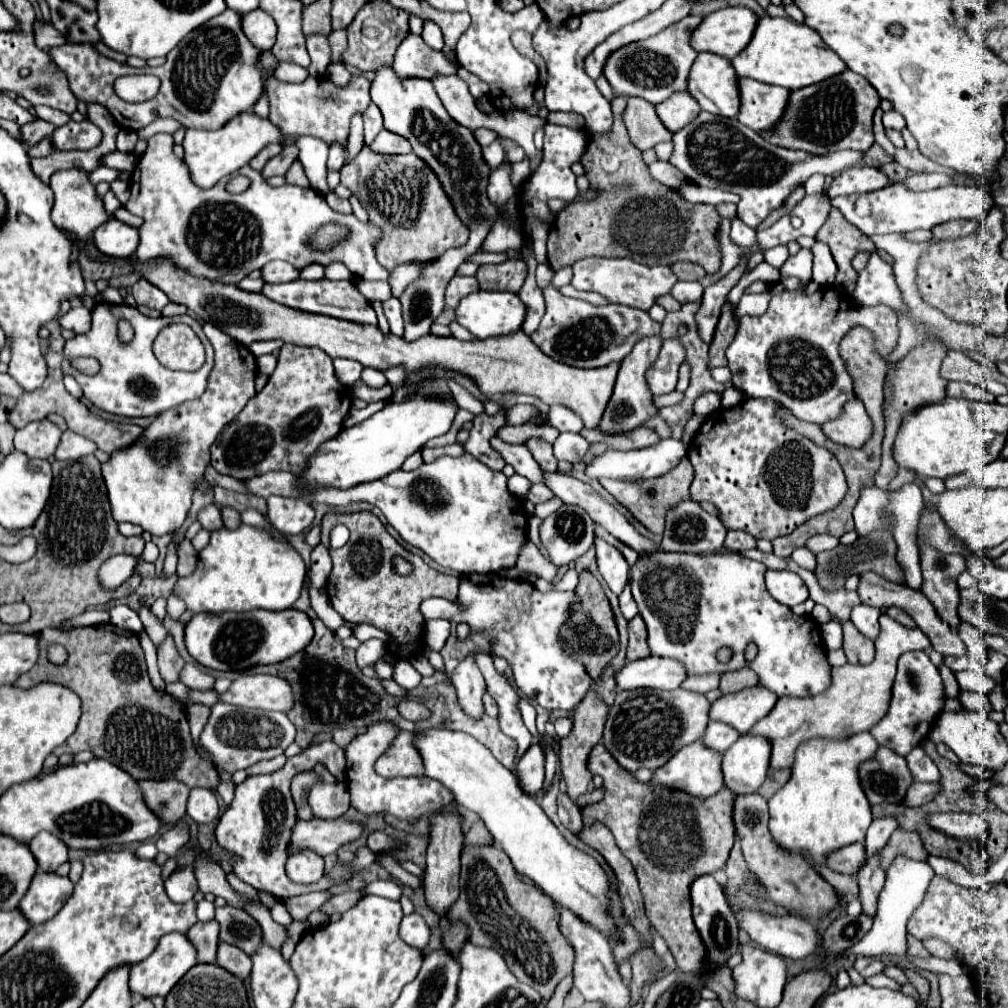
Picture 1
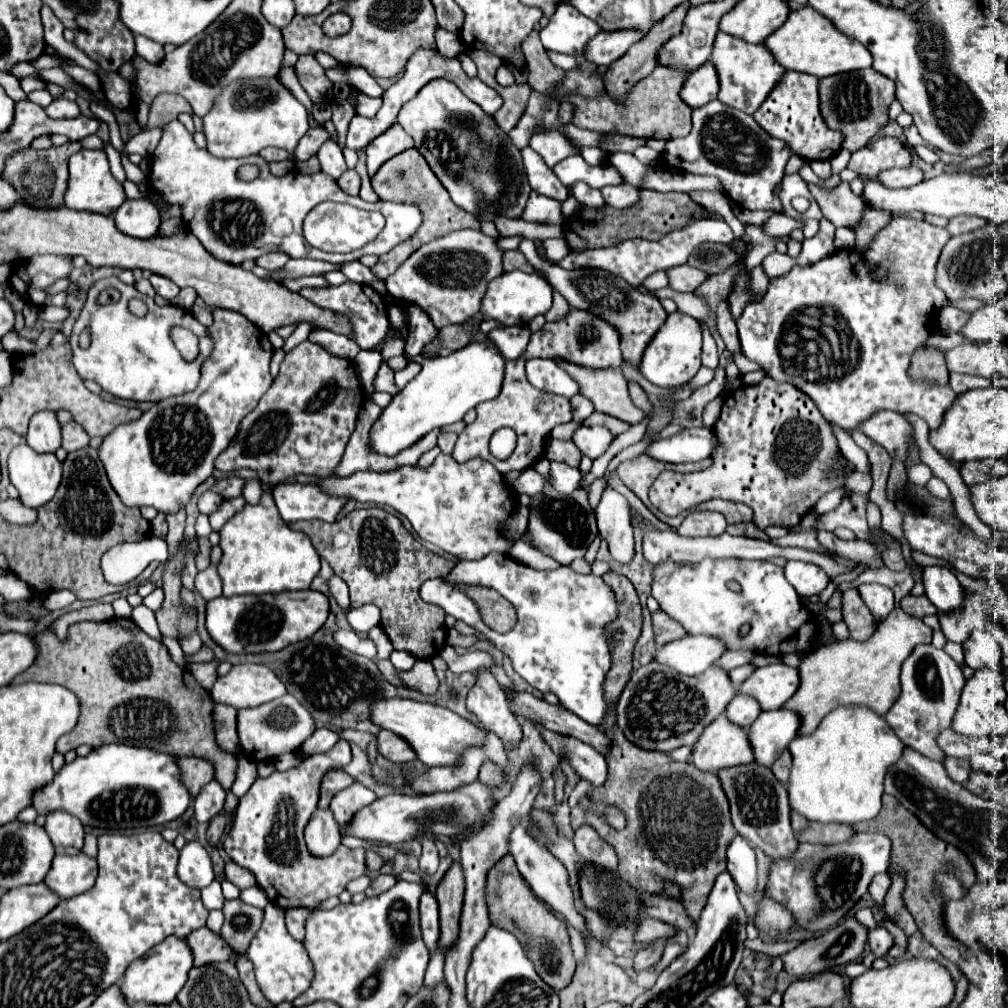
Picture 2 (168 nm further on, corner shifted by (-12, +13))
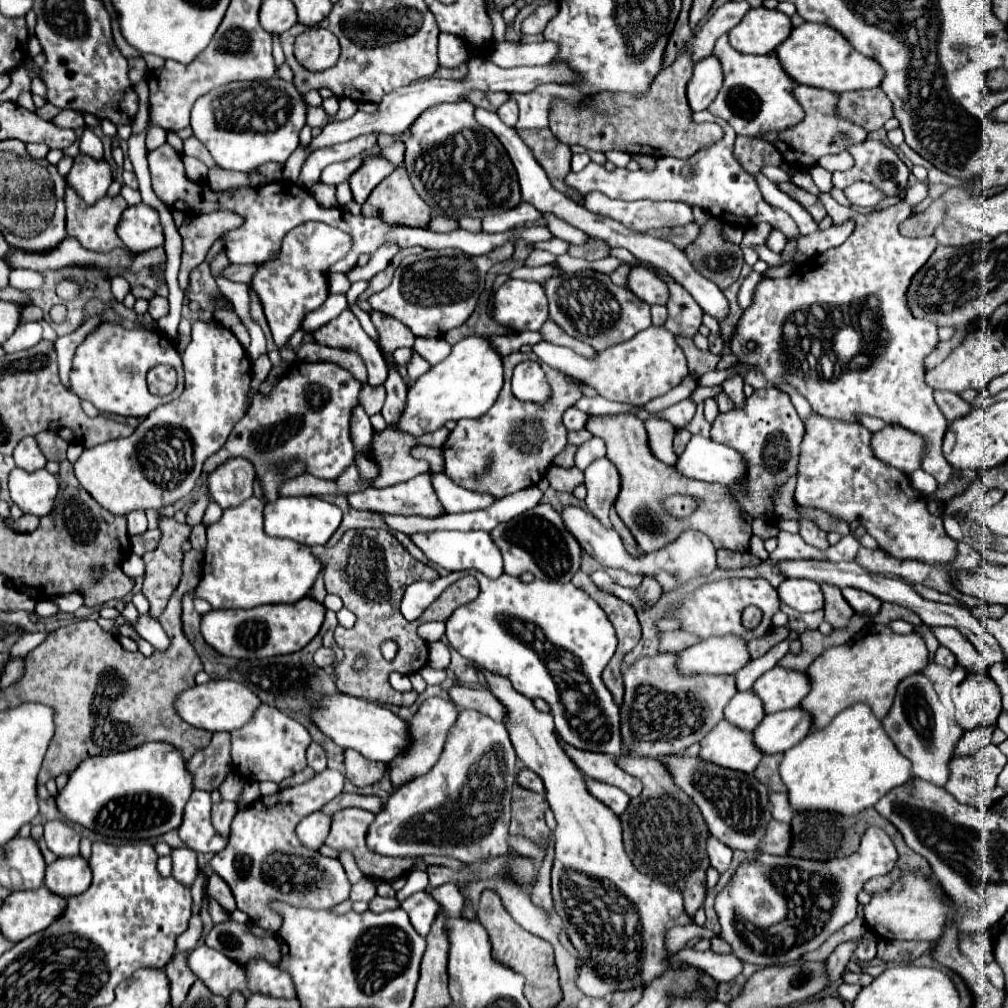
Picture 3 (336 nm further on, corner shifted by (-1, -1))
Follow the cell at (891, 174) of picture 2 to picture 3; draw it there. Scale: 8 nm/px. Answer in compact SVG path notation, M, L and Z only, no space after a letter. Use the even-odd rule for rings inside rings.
M853 182L843 190L843 194L853 206L861 206L861 208L873 208L879 200L885 198L875 186L869 186L867 182Z

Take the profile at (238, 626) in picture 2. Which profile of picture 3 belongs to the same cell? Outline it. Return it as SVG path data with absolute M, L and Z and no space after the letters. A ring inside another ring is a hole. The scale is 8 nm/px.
M305 596L295 604L267 604L251 610L211 610L201 620L201 634L221 654L233 658L269 658L305 648L325 620L325 606Z

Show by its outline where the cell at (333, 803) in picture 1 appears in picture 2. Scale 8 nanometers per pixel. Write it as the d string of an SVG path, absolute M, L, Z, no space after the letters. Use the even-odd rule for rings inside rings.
M354 782L352 786L340 790L338 794L334 794L332 802L330 802L330 810L336 818L336 822L340 826L346 824L348 818L352 818L352 814L368 804L372 804L376 800L376 794L372 790L368 790L366 786L362 786L360 782Z

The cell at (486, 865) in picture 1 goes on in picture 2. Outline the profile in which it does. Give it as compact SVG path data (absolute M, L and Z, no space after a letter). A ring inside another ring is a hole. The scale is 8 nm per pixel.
M512 854L502 856L486 876L486 904L488 904L488 914L490 922L496 924L498 928L504 928L512 932L520 944L526 948L526 956L534 962L536 972L540 972L540 978L550 984L552 988L560 990L572 982L576 960L572 954L570 946L570 936L566 930L566 924L554 916L550 906L540 900L530 884L526 884L524 876L518 872L516 862Z

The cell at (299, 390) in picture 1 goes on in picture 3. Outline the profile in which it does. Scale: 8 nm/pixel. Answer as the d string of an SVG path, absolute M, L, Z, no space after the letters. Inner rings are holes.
M297 362L285 378L275 386L269 398L255 394L249 412L235 424L227 442L219 452L205 460L203 472L217 468L219 462L233 456L249 458L261 478L265 498L277 500L277 488L283 484L281 478L273 478L265 470L265 462L281 458L305 458L309 474L321 480L337 480L353 464L353 442L349 434L351 412L359 404L357 396L361 382L343 366L333 362Z

